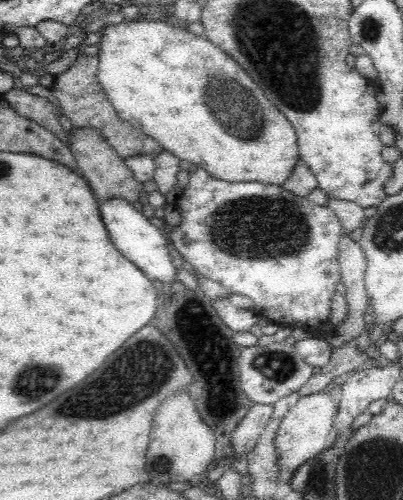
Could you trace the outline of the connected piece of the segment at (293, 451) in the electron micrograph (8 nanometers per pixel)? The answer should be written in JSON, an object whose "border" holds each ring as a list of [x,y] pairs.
{"border":[[[319,390],[313,392],[309,396],[300,396],[299,402],[290,408],[285,415],[285,418],[280,422],[277,436],[276,436],[276,449],[278,452],[278,464],[281,474],[281,481],[288,482],[290,477],[297,466],[301,466],[301,462],[313,458],[315,454],[319,454],[323,448],[327,447],[327,437],[333,428],[333,418],[335,418],[338,411],[339,402],[337,403],[331,394]]]}

